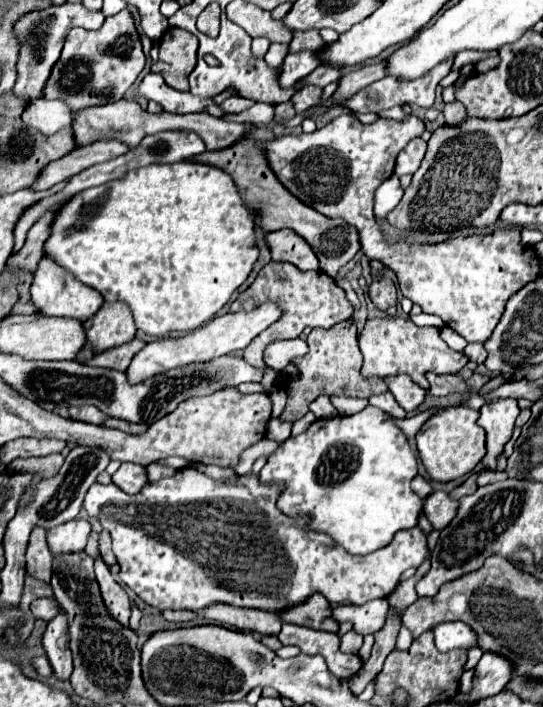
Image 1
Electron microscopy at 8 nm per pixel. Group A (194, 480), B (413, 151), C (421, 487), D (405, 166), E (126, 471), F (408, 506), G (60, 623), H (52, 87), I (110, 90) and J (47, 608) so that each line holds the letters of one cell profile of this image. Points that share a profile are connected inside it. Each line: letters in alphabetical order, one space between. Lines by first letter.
A
B D
C
E
F
G
H I
J

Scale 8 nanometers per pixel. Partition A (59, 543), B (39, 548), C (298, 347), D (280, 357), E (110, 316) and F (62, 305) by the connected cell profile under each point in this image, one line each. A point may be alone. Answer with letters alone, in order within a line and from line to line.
A
B
C D
E
F

